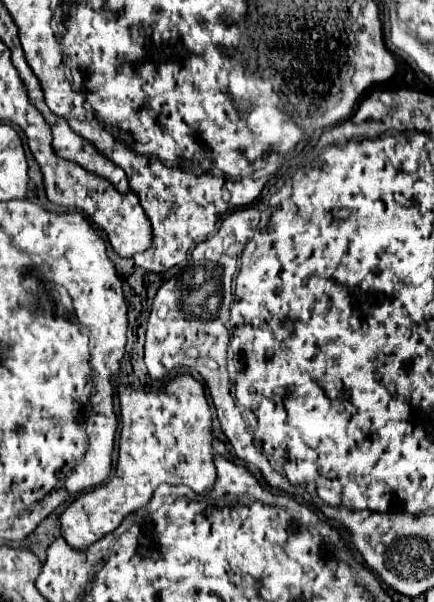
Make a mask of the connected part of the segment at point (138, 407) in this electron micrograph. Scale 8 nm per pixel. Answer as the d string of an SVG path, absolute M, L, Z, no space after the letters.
M178 375L154 387L119 384L117 392L122 431L114 477L110 477L110 483L104 483L104 487L100 485L92 493L80 495L60 517L62 537L76 549L86 549L112 533L128 513L144 507L154 489L162 483L186 485L196 493L202 493L212 489L216 481L210 445L212 415L200 381L192 375Z

